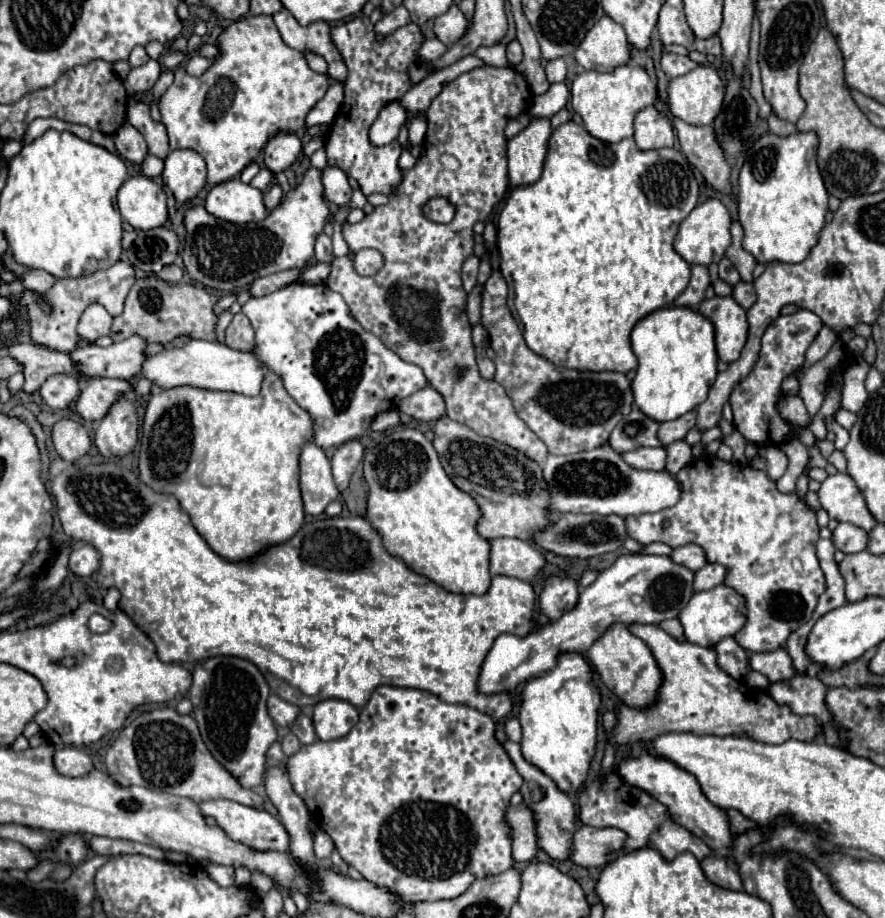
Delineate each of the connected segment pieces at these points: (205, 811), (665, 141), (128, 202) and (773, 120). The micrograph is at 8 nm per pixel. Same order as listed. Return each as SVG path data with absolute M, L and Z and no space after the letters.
M205 800L199 804L199 814L203 818L211 816L215 820L215 824L233 840L233 842L241 842L253 850L259 852L285 852L289 846L289 836L287 830L281 826L281 822L271 816L267 810L259 810L259 808L247 808L243 804L237 804L233 800Z
M655 106L643 108L635 116L635 142L641 150L659 150L673 146L673 126Z
M131 176L119 188L117 206L135 230L159 228L167 222L167 196L163 186L147 176Z
M771 114L771 118L769 118L769 130L773 134L777 134L777 136L791 136L791 134L797 132L795 124L789 124L785 120L779 120L775 114Z

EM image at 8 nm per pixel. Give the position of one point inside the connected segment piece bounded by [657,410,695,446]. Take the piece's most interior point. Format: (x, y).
(675, 430)

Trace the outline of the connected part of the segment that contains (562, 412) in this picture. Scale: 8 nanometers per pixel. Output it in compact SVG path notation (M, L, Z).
M493 270L483 290L483 316L481 324L491 336L491 348L495 350L495 380L505 388L507 396L513 400L515 412L521 420L547 444L551 454L577 454L585 450L593 450L597 446L607 444L611 430L623 416L631 412L633 394L631 382L621 372L589 372L589 370L569 370L555 366L543 356L537 356L531 348L527 348L523 340L523 332L515 322L511 310L507 308L507 282L499 270Z

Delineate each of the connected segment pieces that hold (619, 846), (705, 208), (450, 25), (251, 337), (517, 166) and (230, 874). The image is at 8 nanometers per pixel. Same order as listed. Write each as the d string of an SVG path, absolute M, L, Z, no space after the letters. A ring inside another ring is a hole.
M577 828L571 842L571 854L569 860L583 866L583 868L597 868L605 866L615 856L623 854L623 840L625 832L619 832L617 828Z
M709 198L707 202L697 204L693 208L693 212L681 222L679 232L675 236L675 252L687 264L703 264L703 266L709 266L713 262L719 262L725 256L725 250L731 244L729 226L731 226L729 210L717 198Z
M453 4L445 14L435 18L435 26L433 26L437 38L445 44L451 46L455 44L467 30L467 20L463 16L463 12Z
M235 314L229 328L227 328L227 346L241 350L241 352L251 352L255 350L255 334L251 328L251 322L245 314Z
M545 118L531 120L531 124L521 130L507 144L507 176L509 186L527 186L539 180L543 162L547 156L547 136L551 136L551 124Z
M209 864L207 874L219 884L219 886L233 886L235 884L235 868L233 866L223 866L223 864Z

